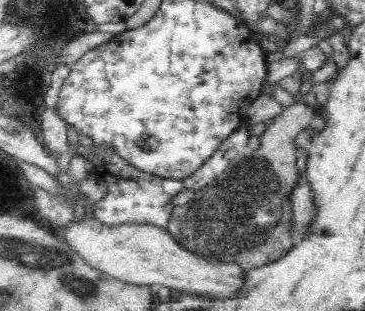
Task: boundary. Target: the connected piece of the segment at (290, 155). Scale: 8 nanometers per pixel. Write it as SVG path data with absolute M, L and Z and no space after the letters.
M304 101L284 107L277 117L266 122L266 130L260 135L259 149L249 153L244 160L236 161L214 182L194 193L192 200L182 207L174 207L166 229L185 249L204 258L225 263L239 264L246 272L267 265L283 257L293 247L290 231L292 224L291 191L297 183L295 161L300 152L294 144L295 137L311 125L316 111Z

